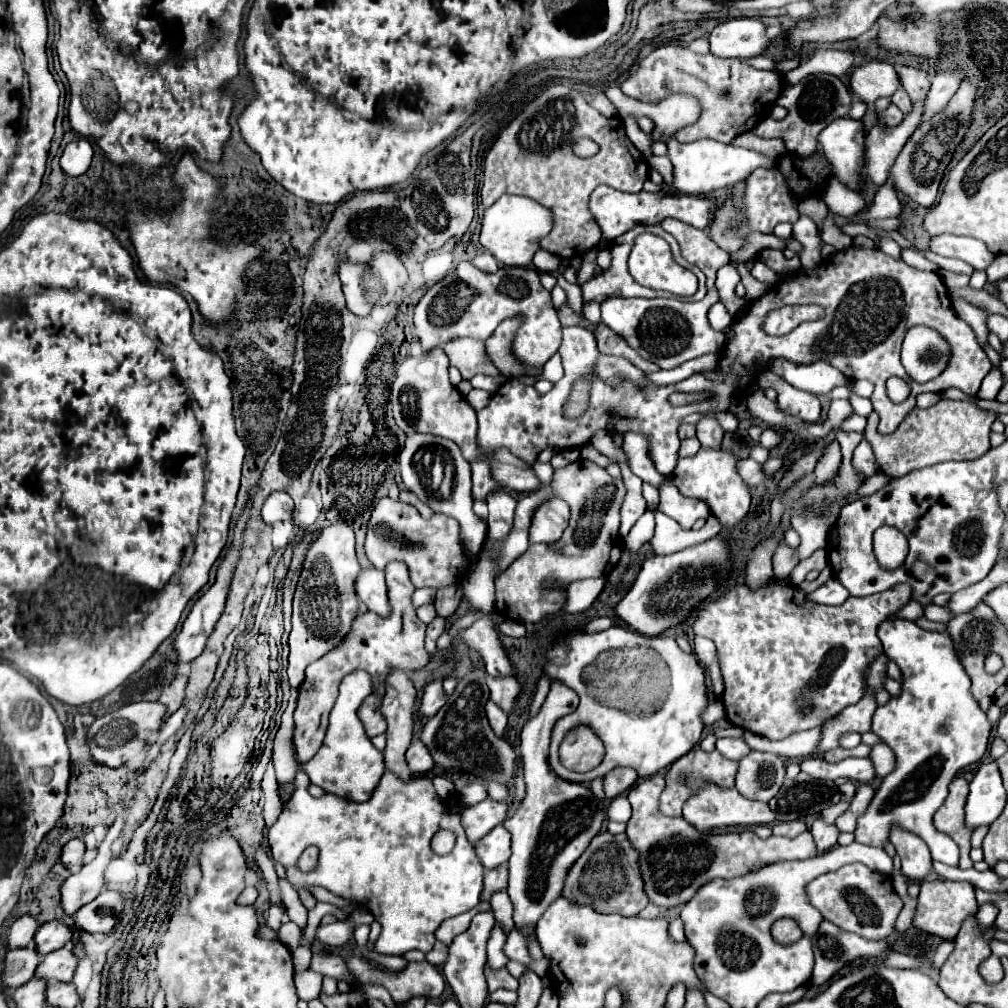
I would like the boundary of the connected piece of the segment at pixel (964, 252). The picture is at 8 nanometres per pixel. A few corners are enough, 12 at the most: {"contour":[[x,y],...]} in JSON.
{"contour":[[931,238],[929,248],[985,270],[995,258],[973,238]]}

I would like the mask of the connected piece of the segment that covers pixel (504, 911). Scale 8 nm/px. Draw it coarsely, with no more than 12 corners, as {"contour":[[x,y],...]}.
{"contour":[[505,890],[493,892],[489,902],[495,918],[509,932],[513,904]]}

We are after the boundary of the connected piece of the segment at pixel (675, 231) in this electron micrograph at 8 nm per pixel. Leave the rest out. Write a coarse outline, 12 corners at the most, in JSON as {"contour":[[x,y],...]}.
{"contour":[[679,220],[661,222],[681,246],[687,262],[707,276],[707,290],[715,274],[729,262],[705,230]]}

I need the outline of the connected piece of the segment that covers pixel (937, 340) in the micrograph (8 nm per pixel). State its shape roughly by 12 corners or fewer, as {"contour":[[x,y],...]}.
{"contour":[[927,326],[903,340],[903,366],[915,382],[939,376],[949,342]]}

